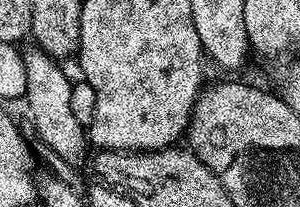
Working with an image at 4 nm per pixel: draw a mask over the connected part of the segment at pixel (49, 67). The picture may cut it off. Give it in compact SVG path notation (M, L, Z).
M40 49L22 50L24 72L28 72L28 88L24 105L30 109L30 118L34 121L34 130L38 138L58 158L66 162L78 162L86 154L88 134L84 122L78 119L74 111L74 90L70 87L70 78L61 70L59 63Z

